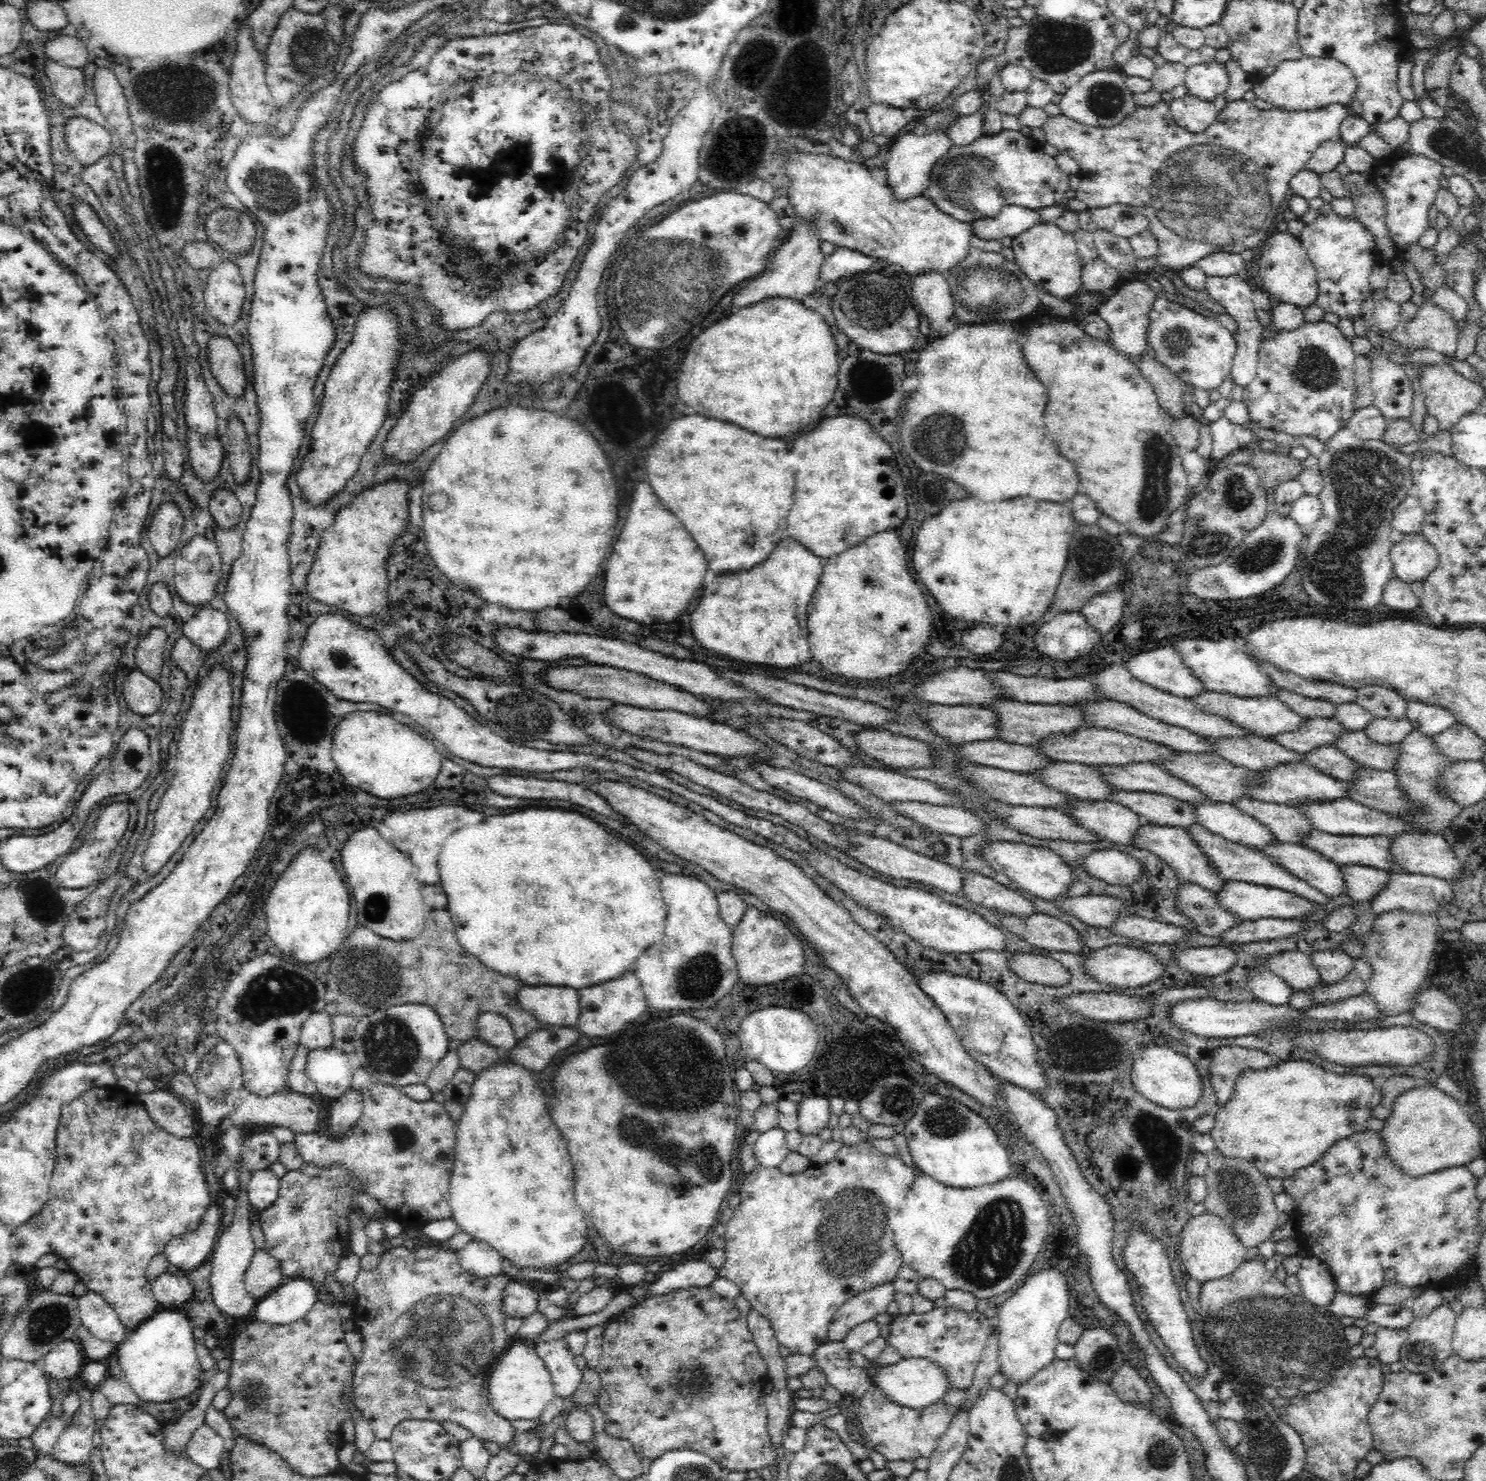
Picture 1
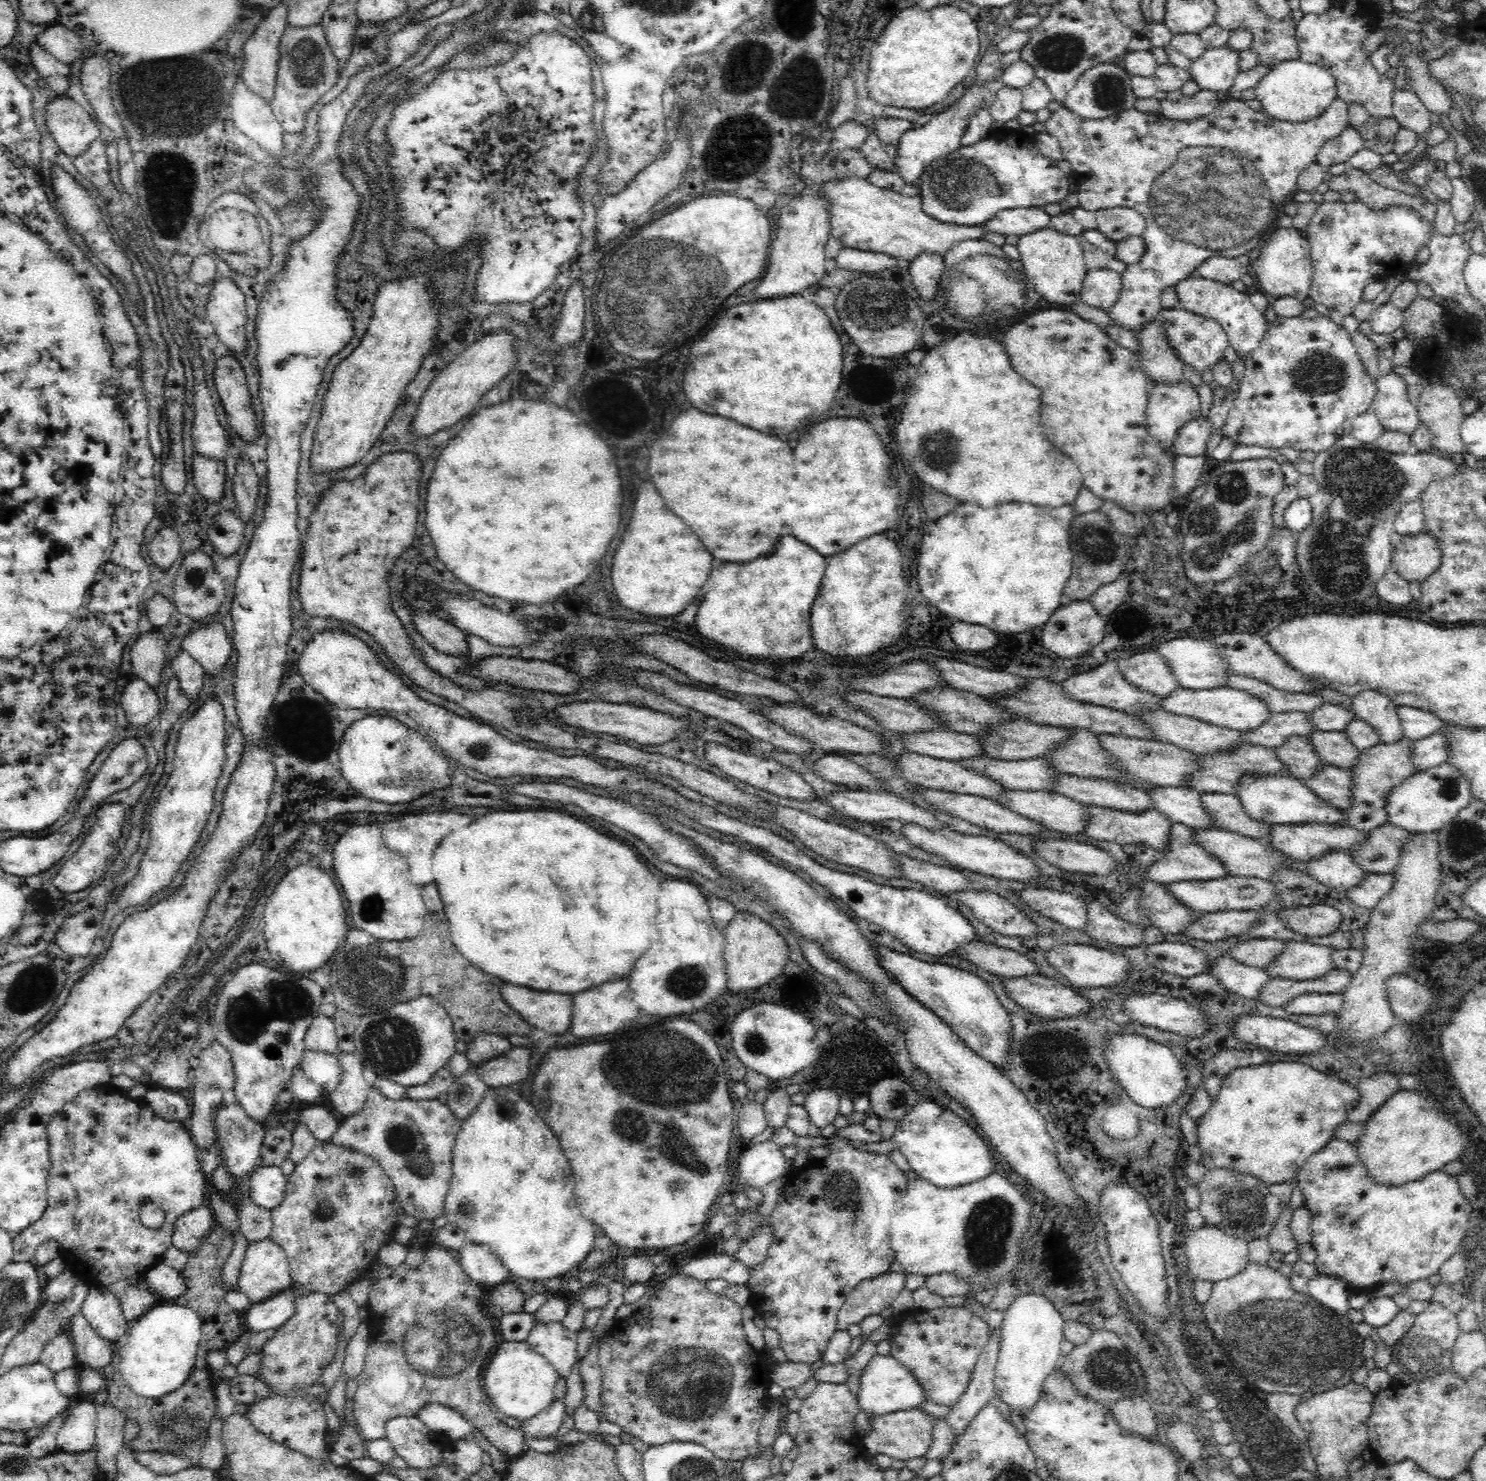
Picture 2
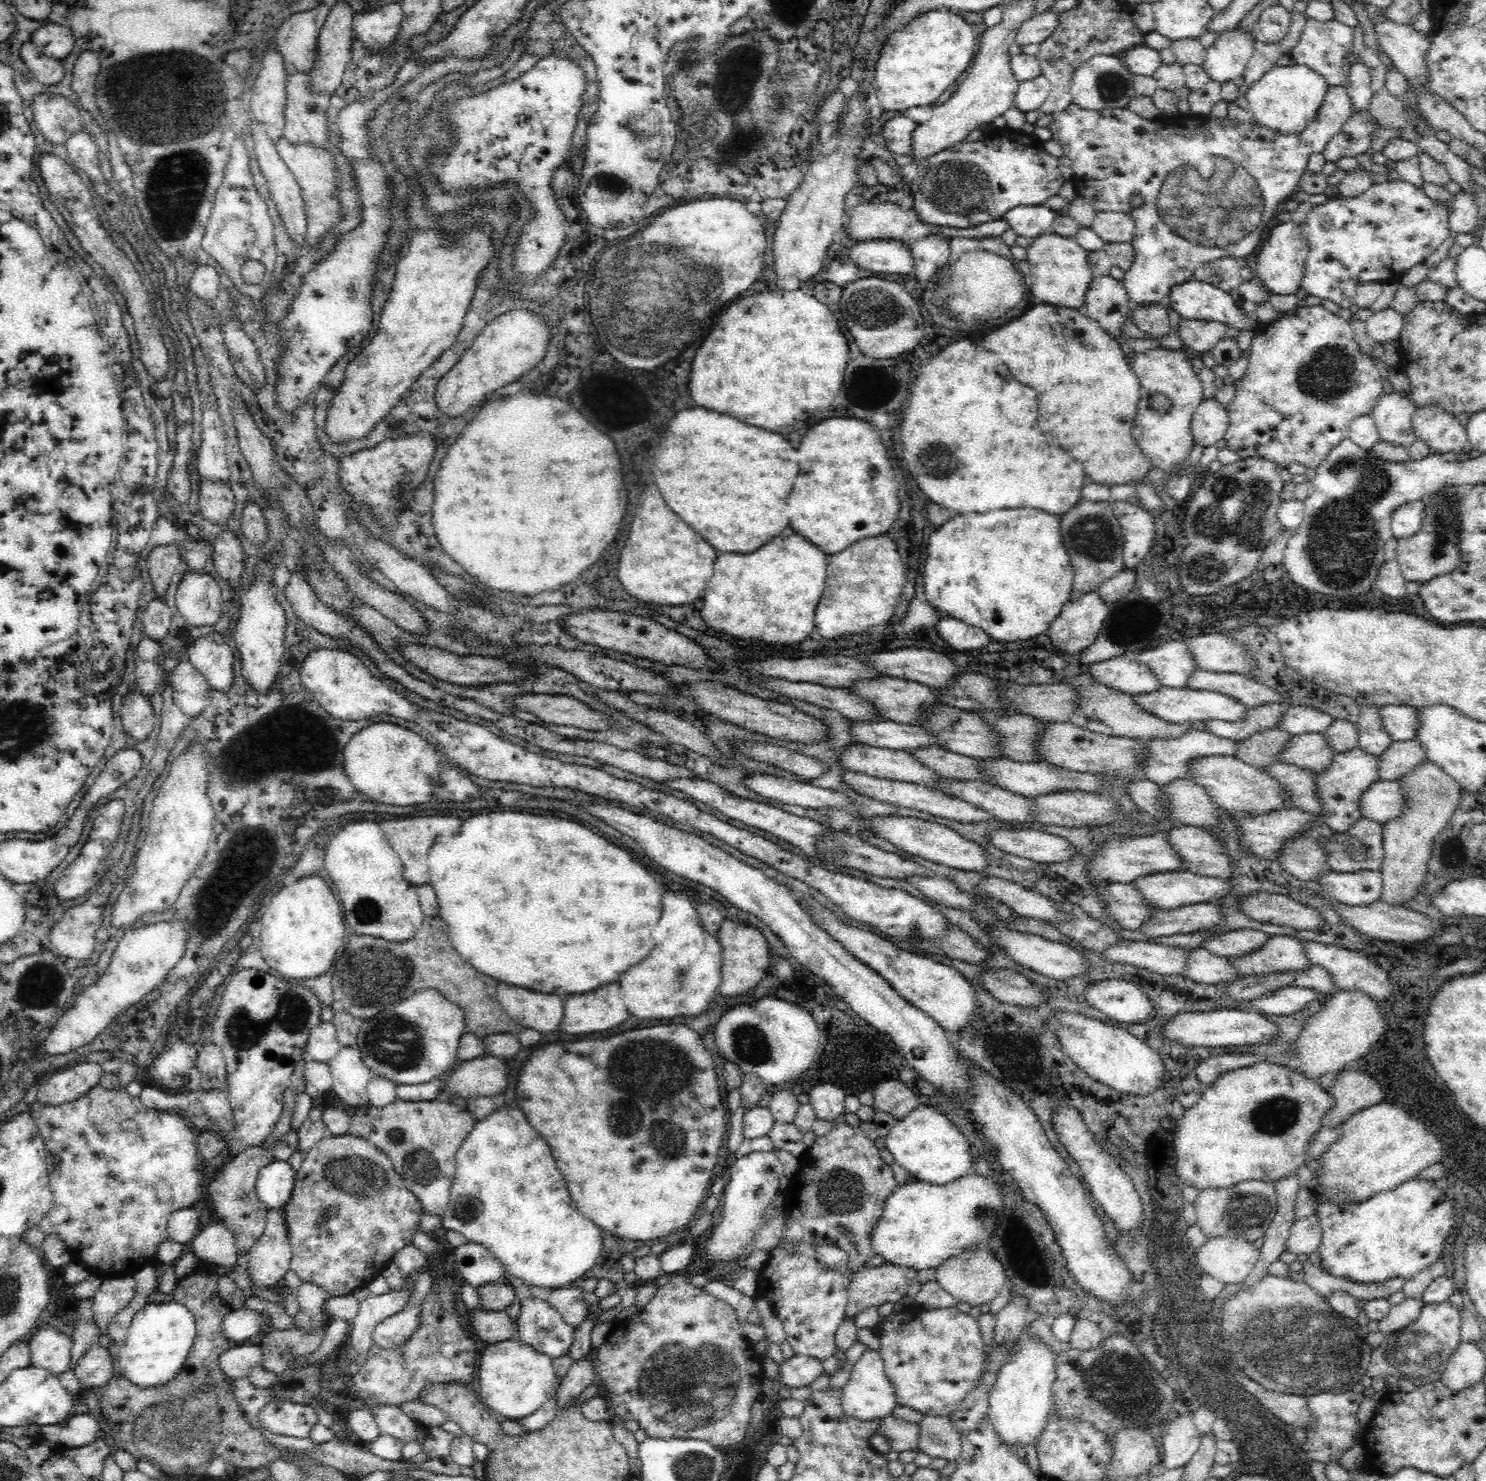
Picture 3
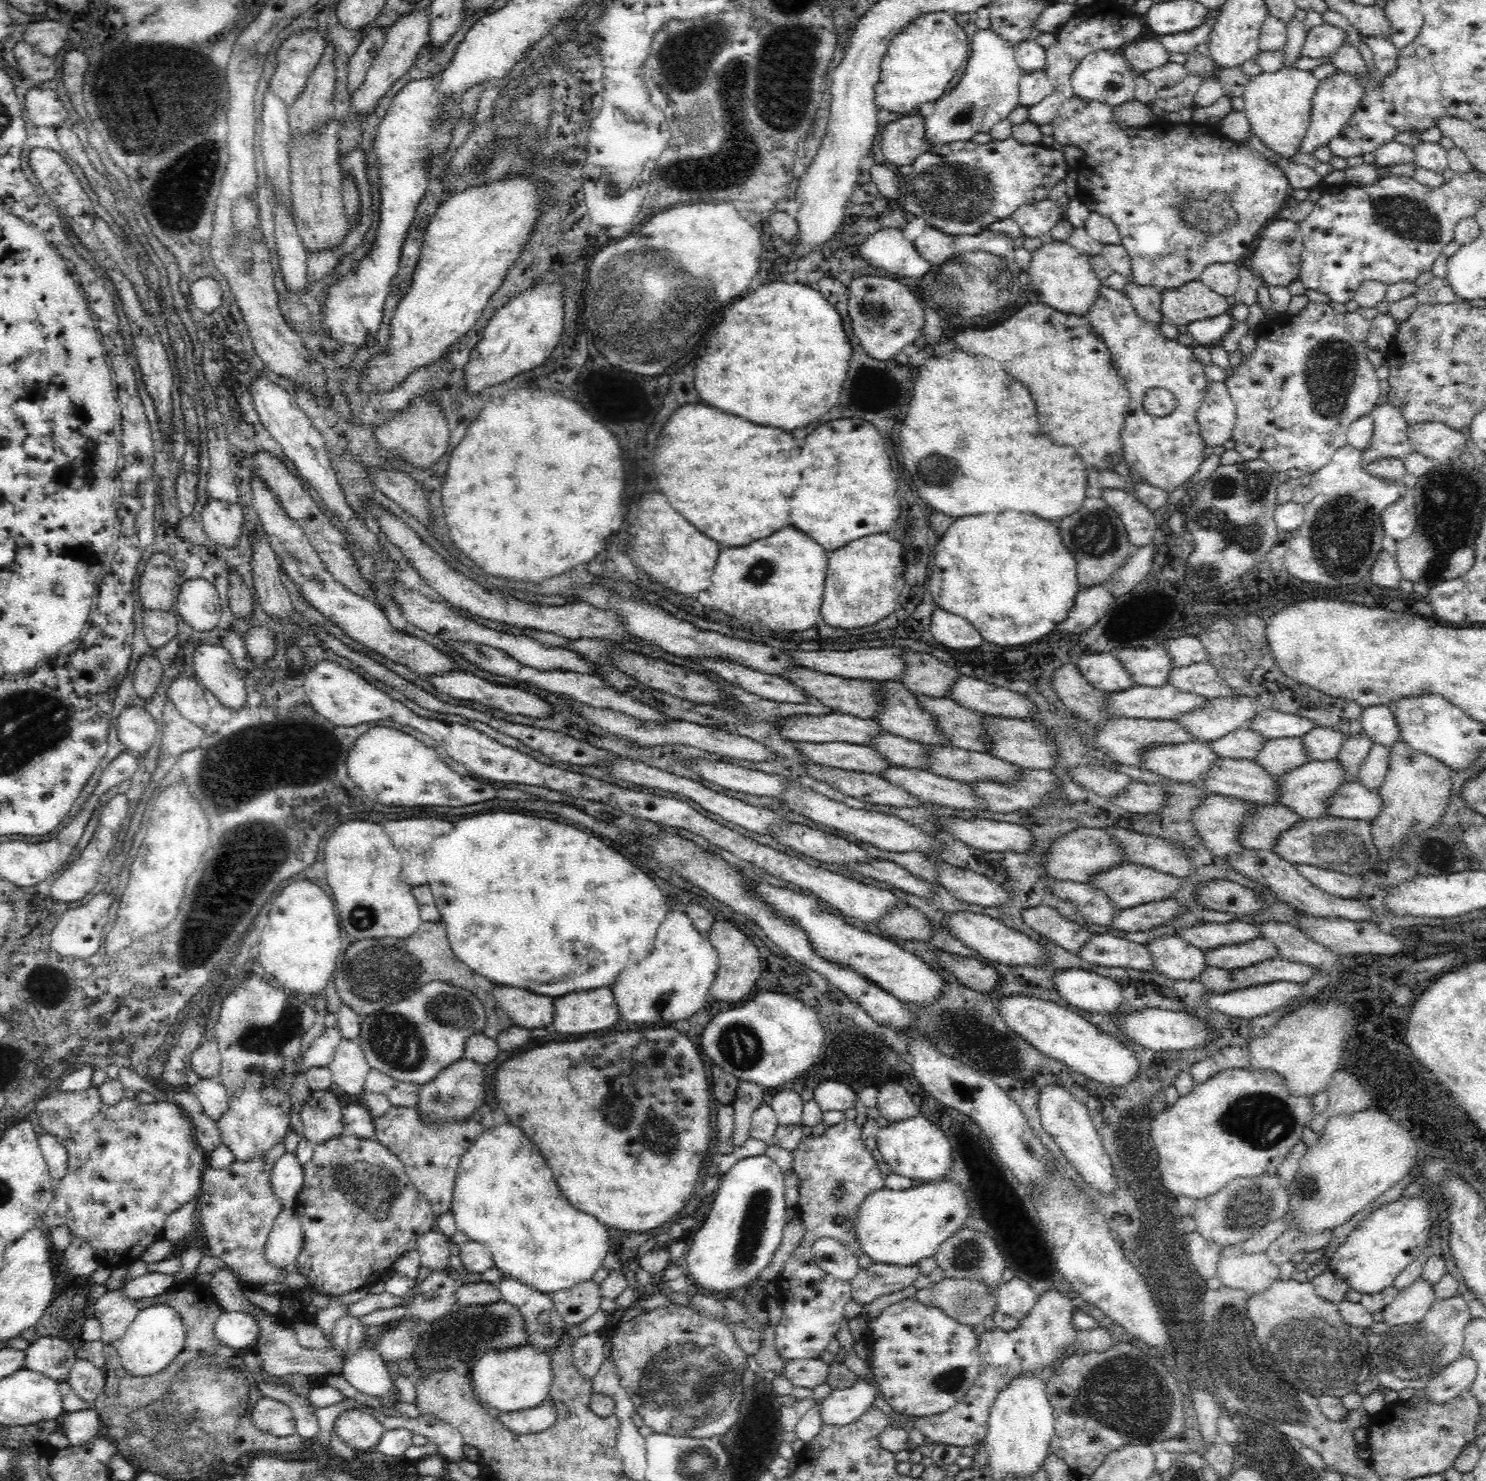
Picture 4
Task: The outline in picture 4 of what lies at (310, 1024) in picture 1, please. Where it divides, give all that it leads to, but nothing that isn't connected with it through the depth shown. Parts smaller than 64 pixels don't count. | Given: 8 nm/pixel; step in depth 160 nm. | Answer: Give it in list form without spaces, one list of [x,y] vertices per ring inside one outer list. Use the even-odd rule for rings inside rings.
[[[327,1028],[325,1032],[314,1039],[310,1046],[301,1052],[299,1059],[299,1072],[305,1074],[311,1068],[324,1068],[333,1059],[336,1047],[340,1044],[343,1036],[340,1029]]]

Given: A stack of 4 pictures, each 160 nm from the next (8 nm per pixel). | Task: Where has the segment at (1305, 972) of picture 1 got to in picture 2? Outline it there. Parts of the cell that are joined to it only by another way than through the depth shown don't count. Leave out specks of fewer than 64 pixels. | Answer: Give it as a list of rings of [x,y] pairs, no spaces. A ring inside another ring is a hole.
[[[1242,938],[1228,955],[1242,964],[1264,968],[1270,961],[1274,961],[1284,949],[1285,942],[1272,938]]]

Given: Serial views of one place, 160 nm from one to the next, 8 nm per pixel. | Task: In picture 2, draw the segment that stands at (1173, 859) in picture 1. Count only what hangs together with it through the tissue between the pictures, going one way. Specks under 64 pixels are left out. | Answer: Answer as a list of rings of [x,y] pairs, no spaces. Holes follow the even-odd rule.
[[[1085,806],[1085,812],[1087,812],[1087,824],[1082,834],[1096,841],[1111,841],[1118,844],[1144,843],[1157,852],[1168,846],[1169,831],[1172,825],[1157,810],[1145,811],[1144,813],[1126,813],[1104,809],[1104,807]]]

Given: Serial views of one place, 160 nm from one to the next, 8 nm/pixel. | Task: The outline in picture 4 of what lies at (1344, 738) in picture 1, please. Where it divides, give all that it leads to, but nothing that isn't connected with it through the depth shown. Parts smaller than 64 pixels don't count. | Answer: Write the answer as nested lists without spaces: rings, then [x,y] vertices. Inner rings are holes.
[[[1282,737],[1265,740],[1256,756],[1254,763],[1272,776],[1286,774],[1308,761],[1302,739],[1300,737]]]

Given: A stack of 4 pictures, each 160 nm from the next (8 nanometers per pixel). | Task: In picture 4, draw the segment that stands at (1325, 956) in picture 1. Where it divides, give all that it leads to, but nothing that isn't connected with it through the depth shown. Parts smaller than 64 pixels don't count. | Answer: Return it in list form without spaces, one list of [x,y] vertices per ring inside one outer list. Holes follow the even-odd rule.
[[[1264,938],[1204,951],[1207,966],[1218,968],[1248,968],[1275,957],[1278,957],[1277,948]]]

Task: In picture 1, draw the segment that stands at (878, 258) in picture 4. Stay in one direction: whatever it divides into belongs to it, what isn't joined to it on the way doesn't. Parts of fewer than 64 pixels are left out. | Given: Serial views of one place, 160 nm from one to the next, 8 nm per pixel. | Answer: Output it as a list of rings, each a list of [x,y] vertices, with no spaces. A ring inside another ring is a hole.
[[[837,247],[831,255],[823,260],[819,280],[822,284],[850,278],[853,274],[864,273],[864,270],[868,272],[868,268],[872,264],[874,264],[874,258],[868,255],[846,247]]]

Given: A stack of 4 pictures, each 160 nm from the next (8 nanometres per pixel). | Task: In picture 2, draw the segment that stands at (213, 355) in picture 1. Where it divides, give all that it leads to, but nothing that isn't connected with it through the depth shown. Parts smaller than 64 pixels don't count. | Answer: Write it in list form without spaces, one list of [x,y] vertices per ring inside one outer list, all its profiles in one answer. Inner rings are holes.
[[[232,355],[219,358],[215,364],[214,380],[227,416],[228,428],[250,446],[258,440],[258,414],[252,407],[251,392],[240,361]]]

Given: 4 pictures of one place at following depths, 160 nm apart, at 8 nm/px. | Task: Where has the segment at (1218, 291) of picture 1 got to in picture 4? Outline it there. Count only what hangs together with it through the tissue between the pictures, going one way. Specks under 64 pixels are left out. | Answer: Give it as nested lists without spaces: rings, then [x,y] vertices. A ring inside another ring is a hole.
[[[1200,279],[1164,290],[1160,308],[1164,321],[1176,327],[1230,312],[1226,297],[1216,294]]]

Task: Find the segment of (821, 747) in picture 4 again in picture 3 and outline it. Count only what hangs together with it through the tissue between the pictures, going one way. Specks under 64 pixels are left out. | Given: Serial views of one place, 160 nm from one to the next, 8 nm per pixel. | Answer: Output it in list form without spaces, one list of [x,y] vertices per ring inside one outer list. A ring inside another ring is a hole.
[[[855,743],[838,752],[838,763],[847,770],[868,776],[900,782],[912,782],[927,787],[940,780],[940,775],[922,765],[914,755],[901,750],[876,748]]]

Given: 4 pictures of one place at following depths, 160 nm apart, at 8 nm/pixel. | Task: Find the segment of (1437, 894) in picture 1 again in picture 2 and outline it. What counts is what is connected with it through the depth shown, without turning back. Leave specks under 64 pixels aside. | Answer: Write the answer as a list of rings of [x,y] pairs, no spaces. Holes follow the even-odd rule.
[[[1365,874],[1356,886],[1344,890],[1344,896],[1348,897],[1356,906],[1360,908],[1373,909],[1384,894],[1392,888],[1394,882],[1391,874]]]

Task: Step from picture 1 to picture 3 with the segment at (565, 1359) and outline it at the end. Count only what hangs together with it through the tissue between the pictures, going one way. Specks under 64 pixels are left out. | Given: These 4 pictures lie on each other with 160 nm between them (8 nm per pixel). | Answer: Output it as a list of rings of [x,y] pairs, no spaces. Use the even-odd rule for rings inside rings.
[[[528,1296],[521,1302],[516,1339],[536,1351],[558,1358],[569,1353],[574,1327],[569,1326],[550,1303]]]

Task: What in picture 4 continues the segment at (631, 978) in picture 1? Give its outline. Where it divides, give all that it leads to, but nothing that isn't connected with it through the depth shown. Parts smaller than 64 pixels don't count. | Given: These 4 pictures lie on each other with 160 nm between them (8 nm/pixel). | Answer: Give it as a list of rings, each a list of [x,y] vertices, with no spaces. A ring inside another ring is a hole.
[[[610,988],[576,992],[576,994],[566,994],[564,998],[556,998],[554,1028],[560,1034],[588,1034],[596,1032],[596,1030],[604,1030],[604,1028],[610,1028],[612,1024],[616,1024],[618,1018],[620,1016],[618,1016],[614,996],[612,996]]]

